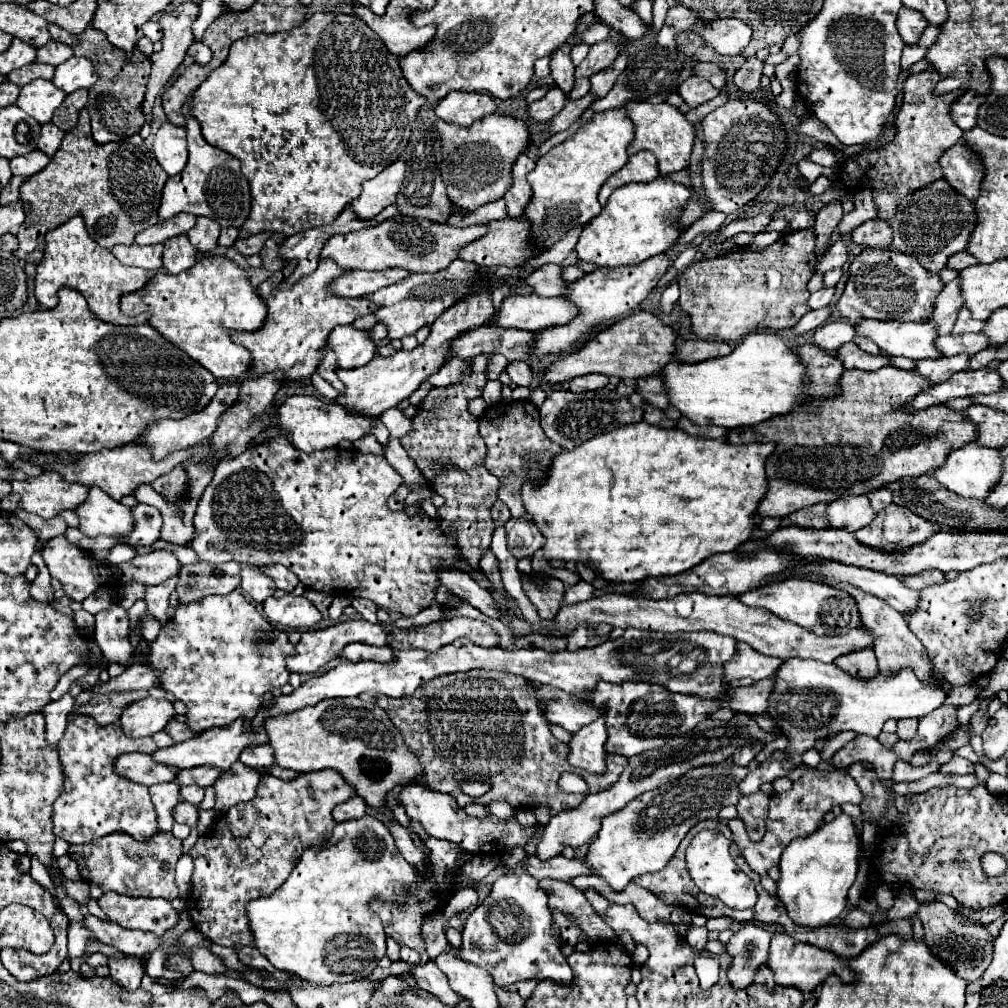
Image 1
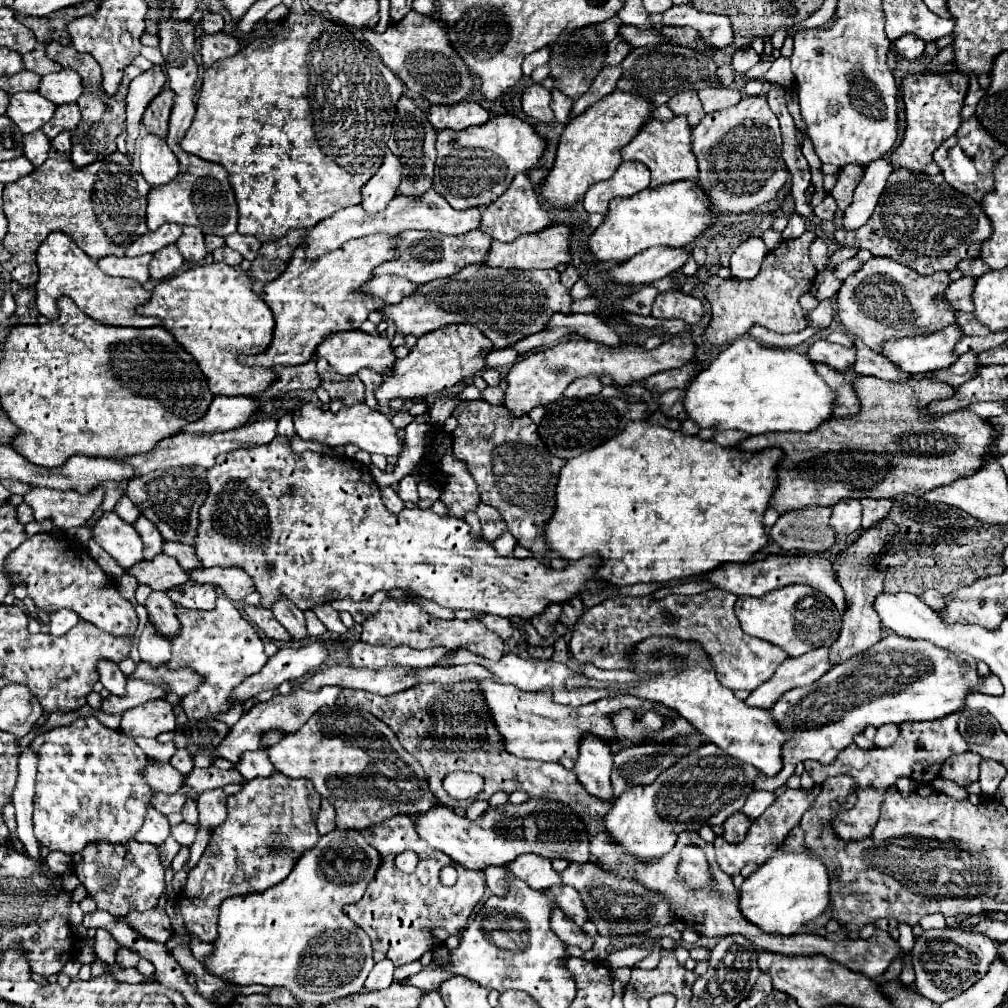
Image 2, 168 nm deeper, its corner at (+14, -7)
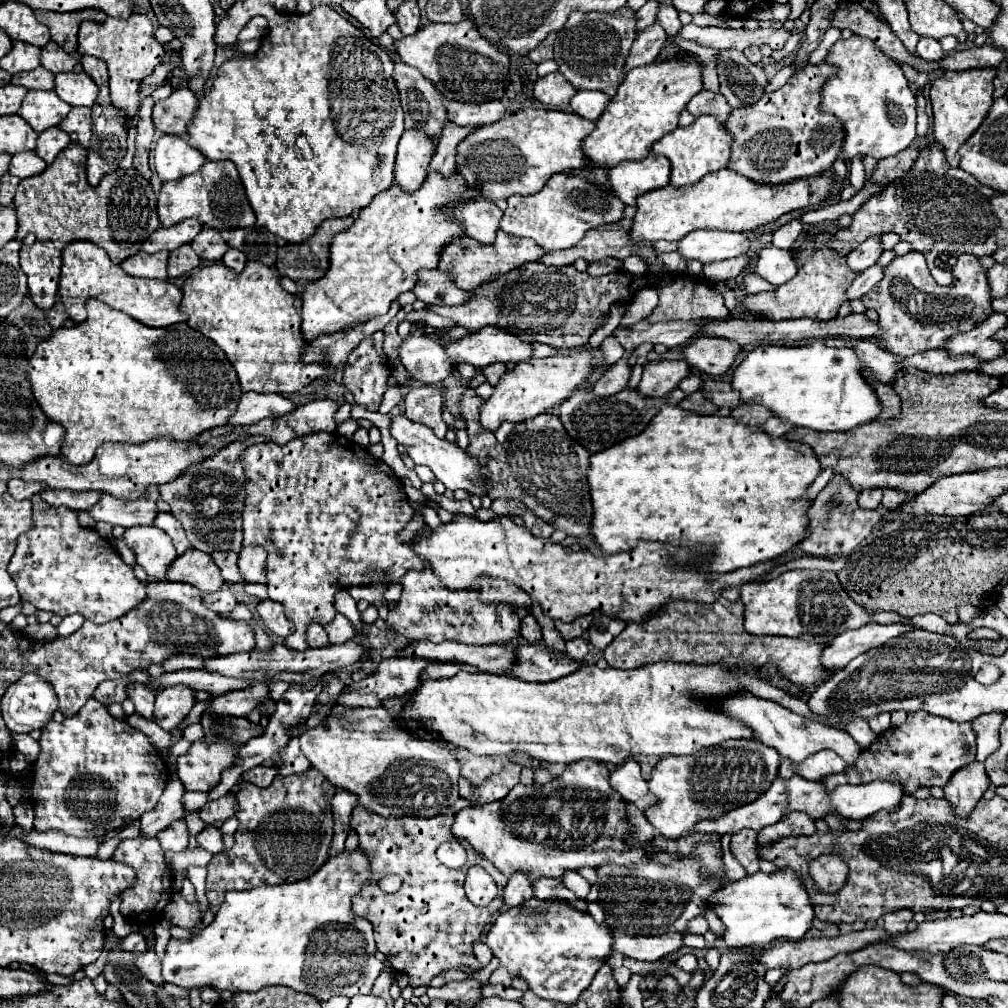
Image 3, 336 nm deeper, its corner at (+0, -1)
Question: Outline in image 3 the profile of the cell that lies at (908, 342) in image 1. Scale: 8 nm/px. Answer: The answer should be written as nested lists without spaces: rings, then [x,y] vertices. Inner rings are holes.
[[[991,314],[983,322],[979,322],[969,332],[959,332],[945,342],[945,352],[949,358],[959,356],[973,356],[979,362],[993,360],[1003,354],[1003,344],[991,340],[997,330],[1001,330],[1007,324],[1005,314]]]

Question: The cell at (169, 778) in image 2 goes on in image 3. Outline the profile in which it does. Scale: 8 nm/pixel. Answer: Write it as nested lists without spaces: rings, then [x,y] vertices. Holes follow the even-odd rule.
[[[203,740],[191,744],[185,756],[177,758],[177,776],[181,778],[185,790],[209,790],[219,782],[225,768],[233,764],[239,752],[239,744],[221,742],[207,746]]]

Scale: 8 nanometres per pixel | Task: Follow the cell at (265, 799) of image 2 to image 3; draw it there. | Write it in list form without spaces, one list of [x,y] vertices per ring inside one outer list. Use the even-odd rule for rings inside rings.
[[[309,768],[301,774],[291,776],[277,776],[271,786],[259,788],[251,782],[243,782],[241,790],[237,792],[239,802],[239,828],[235,832],[235,846],[229,852],[215,854],[213,860],[207,864],[207,900],[209,910],[215,914],[231,890],[249,890],[263,884],[287,884],[309,878],[329,856],[331,836],[333,836],[333,814],[331,814],[331,798],[335,788],[319,770]]]

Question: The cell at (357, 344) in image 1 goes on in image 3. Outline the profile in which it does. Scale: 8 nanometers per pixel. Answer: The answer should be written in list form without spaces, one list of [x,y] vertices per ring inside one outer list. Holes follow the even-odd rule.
[[[423,336],[405,338],[399,344],[397,354],[411,378],[421,384],[441,382],[453,370],[451,358],[443,354],[443,348],[435,340],[427,340]]]

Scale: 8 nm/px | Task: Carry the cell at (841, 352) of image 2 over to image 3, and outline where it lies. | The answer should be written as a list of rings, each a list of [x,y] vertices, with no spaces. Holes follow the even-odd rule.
[[[855,340],[853,342],[853,352],[857,354],[857,358],[863,362],[865,368],[869,368],[873,372],[873,378],[877,382],[889,384],[891,378],[897,374],[897,358],[893,354],[889,354],[887,350],[875,346],[873,340]]]

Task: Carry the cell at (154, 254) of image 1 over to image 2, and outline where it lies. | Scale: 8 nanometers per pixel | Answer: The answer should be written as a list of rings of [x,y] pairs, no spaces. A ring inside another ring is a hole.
[[[107,256],[107,258],[101,258],[97,264],[109,276],[131,278],[131,280],[137,280],[139,284],[145,284],[149,280],[149,270],[147,270],[149,260],[151,260],[151,256],[139,256],[139,258]]]

